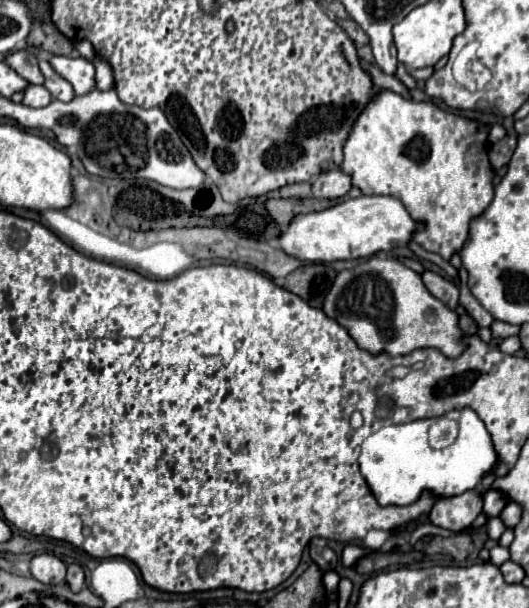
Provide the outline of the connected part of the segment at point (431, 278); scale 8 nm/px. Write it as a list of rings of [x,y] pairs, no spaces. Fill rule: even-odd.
[[[423,271],[421,279],[423,279],[423,285],[427,287],[427,291],[433,293],[433,297],[443,301],[453,311],[457,309],[457,305],[459,305],[459,287],[455,283],[443,279],[441,275],[437,275],[433,271]]]

